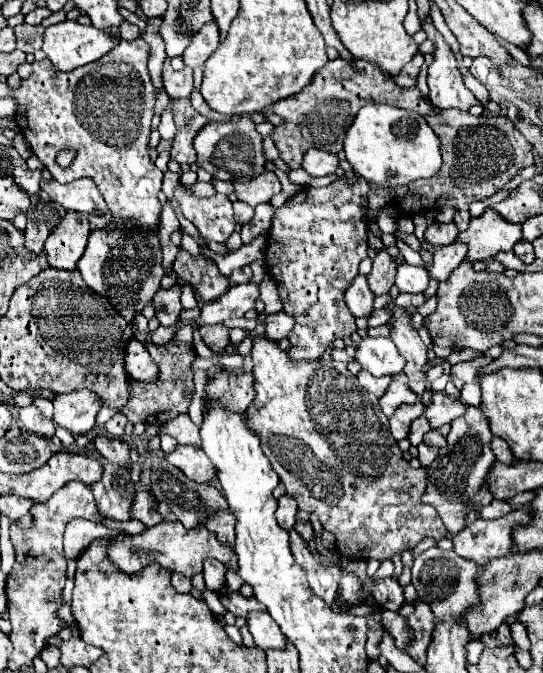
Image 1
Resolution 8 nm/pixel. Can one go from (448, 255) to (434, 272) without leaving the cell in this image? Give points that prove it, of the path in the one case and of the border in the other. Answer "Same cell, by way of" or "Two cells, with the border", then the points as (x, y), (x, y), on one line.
Same cell, by way of (441, 264)

